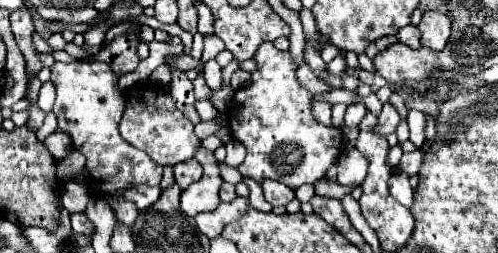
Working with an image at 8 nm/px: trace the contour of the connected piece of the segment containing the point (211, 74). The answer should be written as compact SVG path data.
M209 60L209 62L203 66L203 72L205 72L207 86L209 86L211 90L215 90L215 88L221 86L221 66L219 66L215 60Z

